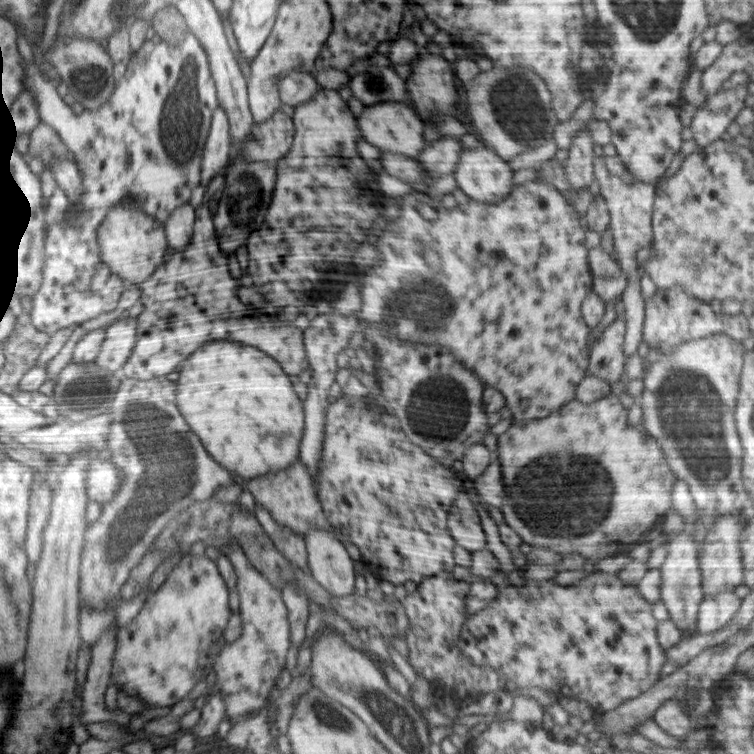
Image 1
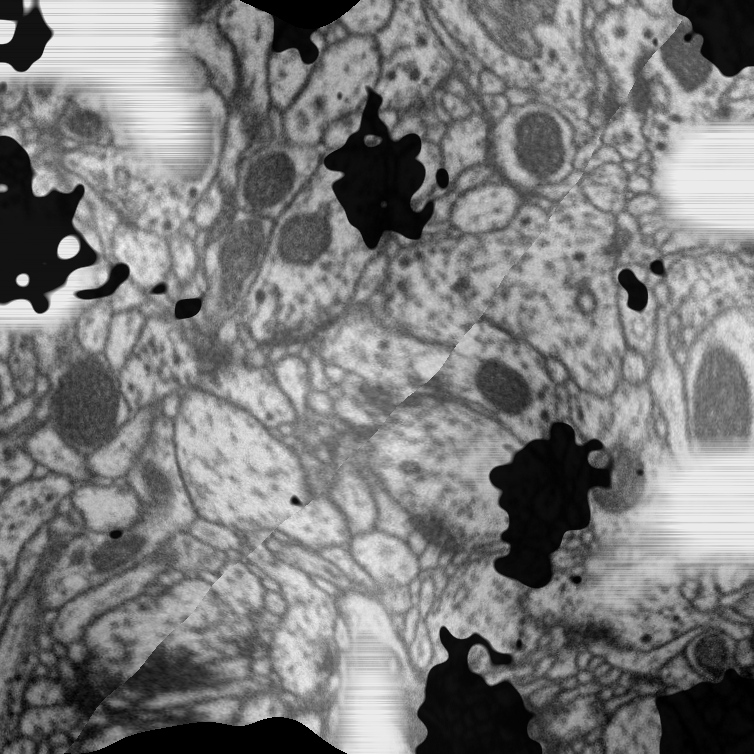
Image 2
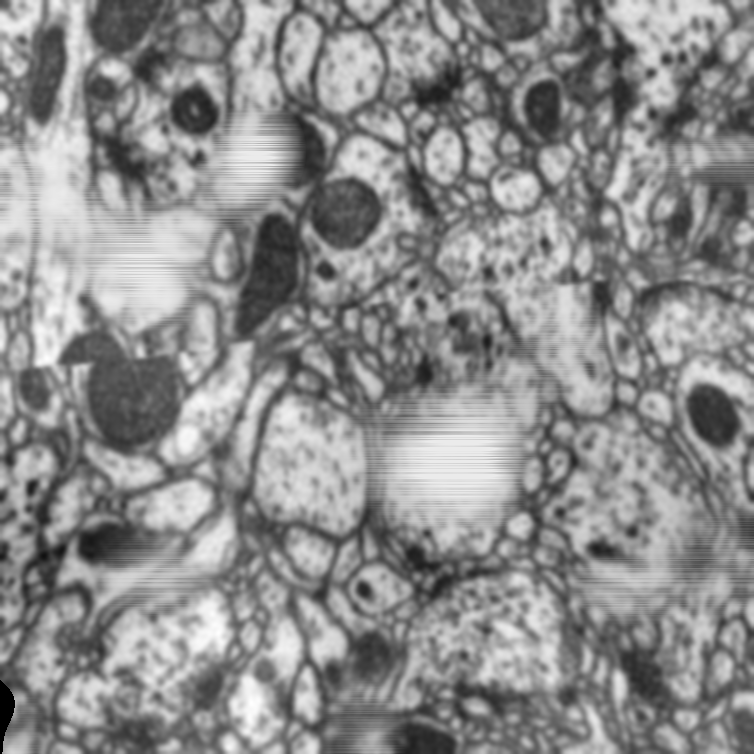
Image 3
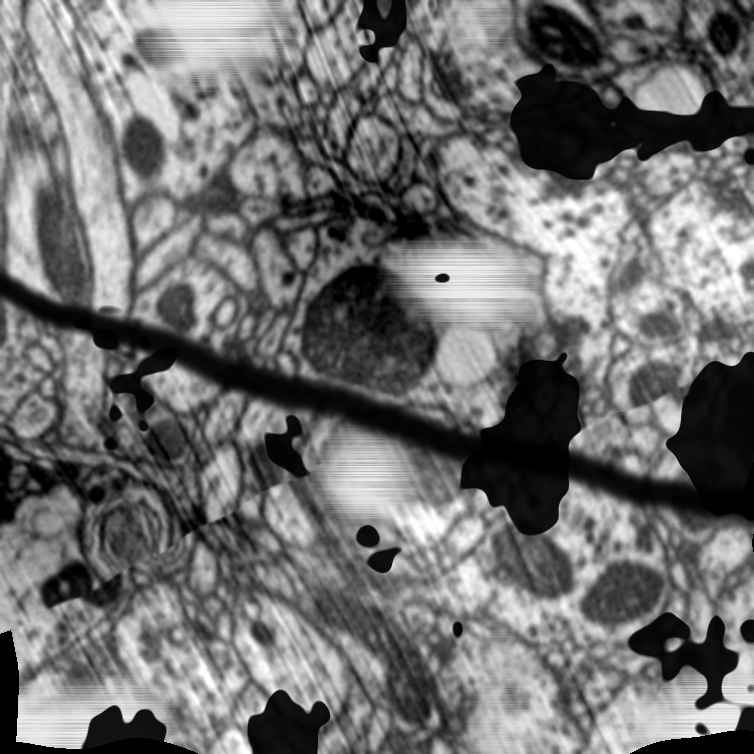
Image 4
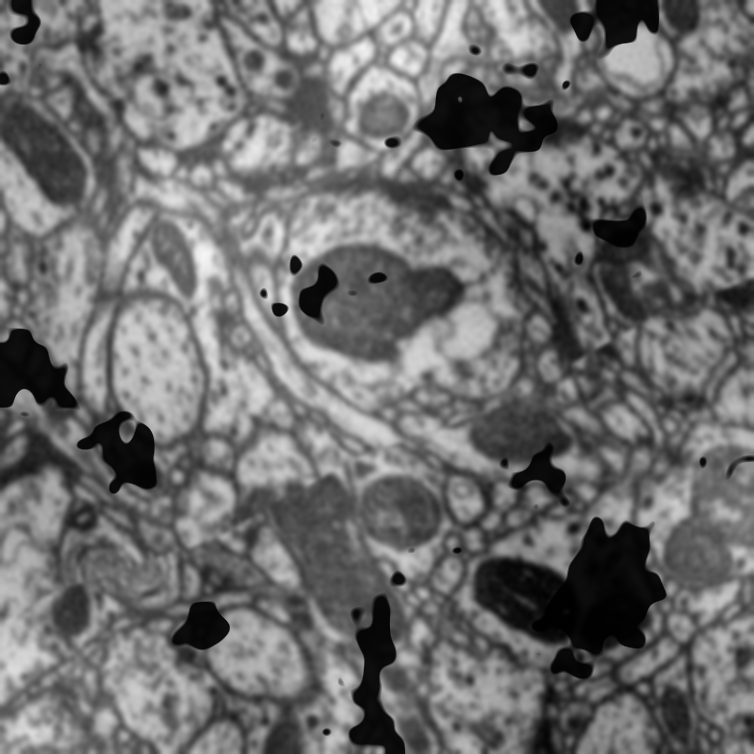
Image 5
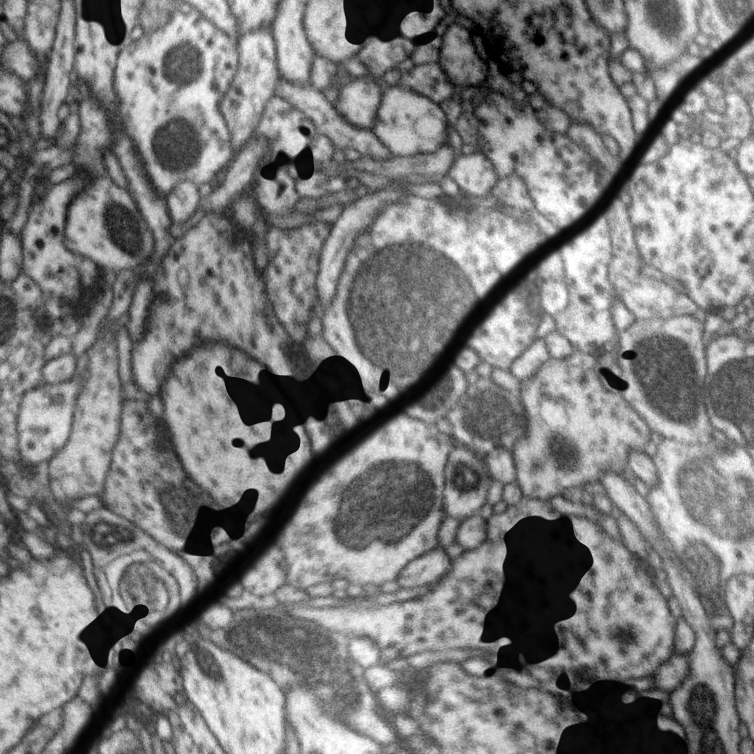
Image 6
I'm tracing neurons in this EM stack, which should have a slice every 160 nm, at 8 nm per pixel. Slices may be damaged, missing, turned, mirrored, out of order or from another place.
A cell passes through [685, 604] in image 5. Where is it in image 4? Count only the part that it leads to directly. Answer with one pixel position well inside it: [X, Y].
[733, 547]

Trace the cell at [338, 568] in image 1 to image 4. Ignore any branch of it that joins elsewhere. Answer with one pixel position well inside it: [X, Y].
[284, 511]

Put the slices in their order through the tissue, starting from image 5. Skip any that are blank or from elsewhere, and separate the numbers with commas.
5, 4, 6, 1, 2, 3

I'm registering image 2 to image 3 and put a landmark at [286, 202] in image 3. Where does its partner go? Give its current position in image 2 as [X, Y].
[253, 229]

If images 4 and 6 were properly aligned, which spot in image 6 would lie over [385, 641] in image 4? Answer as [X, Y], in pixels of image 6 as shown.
[311, 666]

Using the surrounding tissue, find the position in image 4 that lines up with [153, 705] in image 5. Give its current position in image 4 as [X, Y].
[168, 678]

